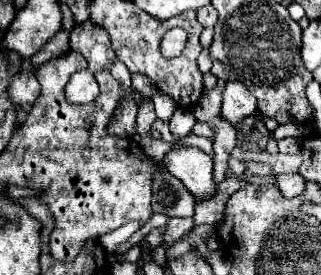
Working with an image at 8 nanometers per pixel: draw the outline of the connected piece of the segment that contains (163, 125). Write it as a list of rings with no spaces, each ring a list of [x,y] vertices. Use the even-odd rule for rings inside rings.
[[[156,120],[156,122],[152,124],[152,128],[158,130],[158,132],[162,134],[164,142],[168,142],[168,144],[178,144],[178,142],[184,140],[184,138],[176,138],[176,136],[170,132],[170,122],[168,122],[168,120]]]

